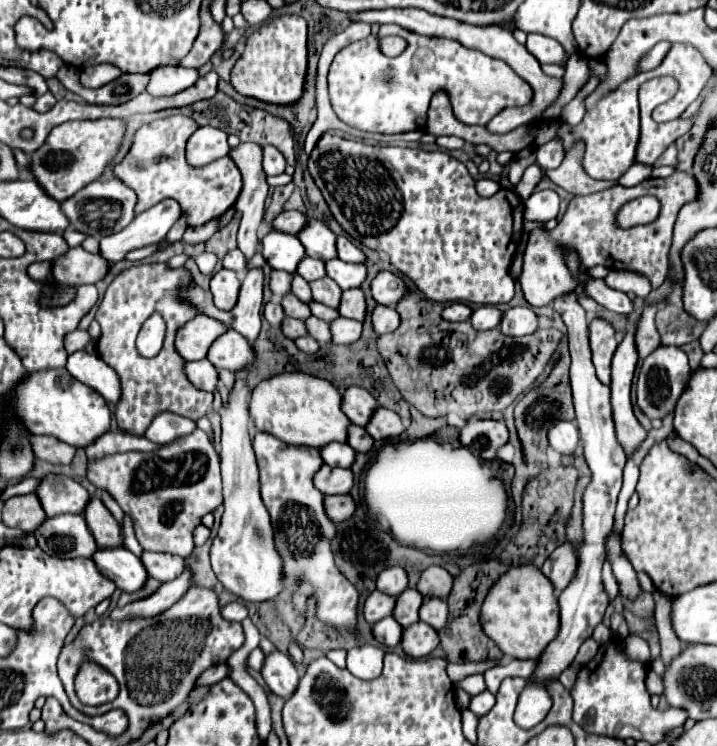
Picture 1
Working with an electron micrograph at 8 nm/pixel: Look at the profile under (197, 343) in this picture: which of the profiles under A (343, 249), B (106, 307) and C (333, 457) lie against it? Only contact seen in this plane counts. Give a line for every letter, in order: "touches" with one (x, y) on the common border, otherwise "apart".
A: apart
B: touches (175, 336)
C: apart

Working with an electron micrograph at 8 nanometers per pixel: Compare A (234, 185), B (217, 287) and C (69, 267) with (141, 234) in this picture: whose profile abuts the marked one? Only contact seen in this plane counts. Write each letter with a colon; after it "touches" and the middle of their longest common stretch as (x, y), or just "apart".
A: touches (161, 201)
B: apart
C: touches (104, 260)

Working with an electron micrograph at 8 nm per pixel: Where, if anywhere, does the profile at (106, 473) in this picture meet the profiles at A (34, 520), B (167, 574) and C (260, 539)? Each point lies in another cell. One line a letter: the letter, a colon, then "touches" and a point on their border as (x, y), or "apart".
A: apart
B: touches (165, 552)
C: touches (221, 478)

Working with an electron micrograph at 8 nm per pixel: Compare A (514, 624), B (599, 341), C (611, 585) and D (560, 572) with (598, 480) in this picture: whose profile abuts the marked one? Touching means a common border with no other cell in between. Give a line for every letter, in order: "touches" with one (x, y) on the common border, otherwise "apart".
A: touches (559, 625)
B: touches (591, 358)
C: touches (603, 581)
D: touches (574, 573)

